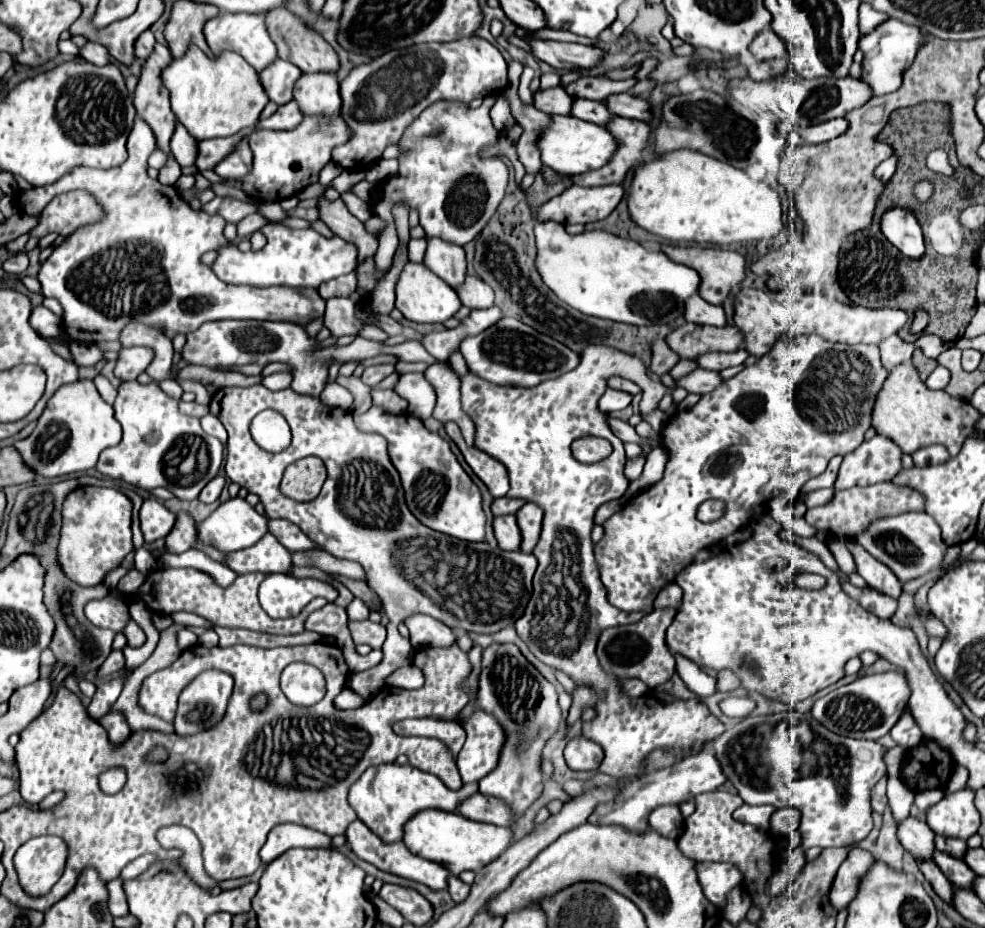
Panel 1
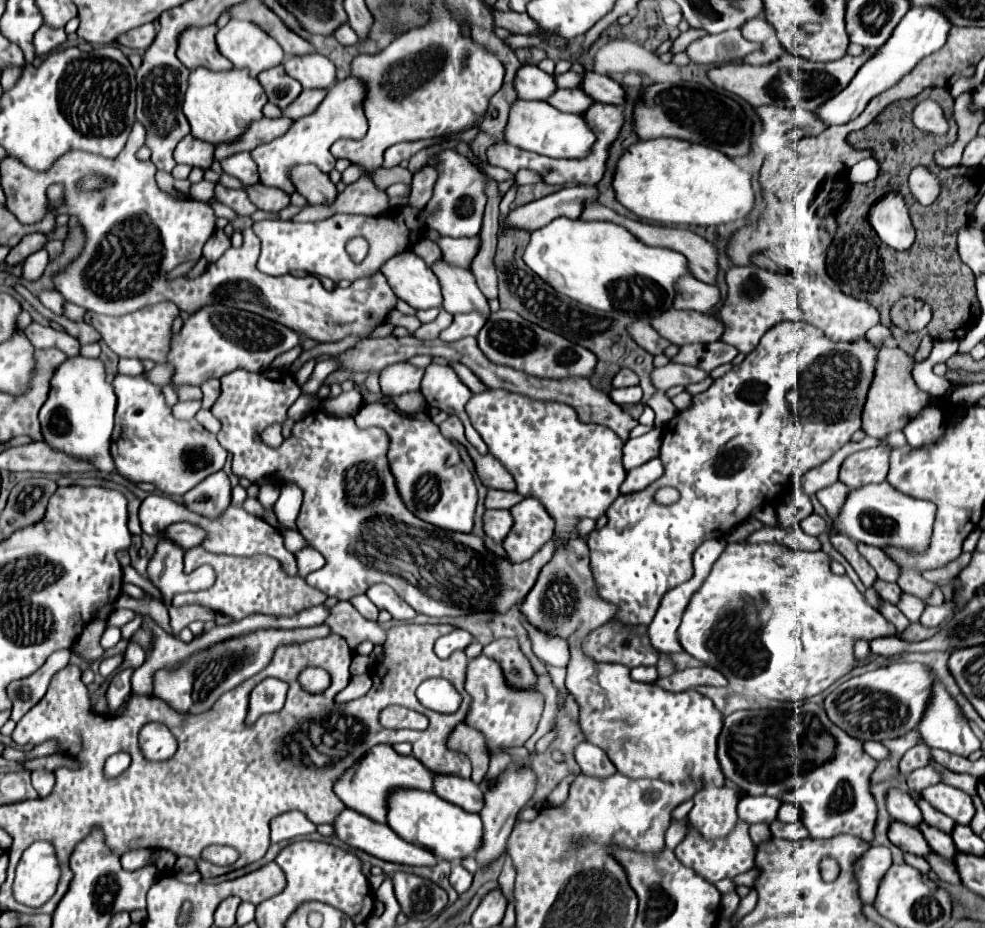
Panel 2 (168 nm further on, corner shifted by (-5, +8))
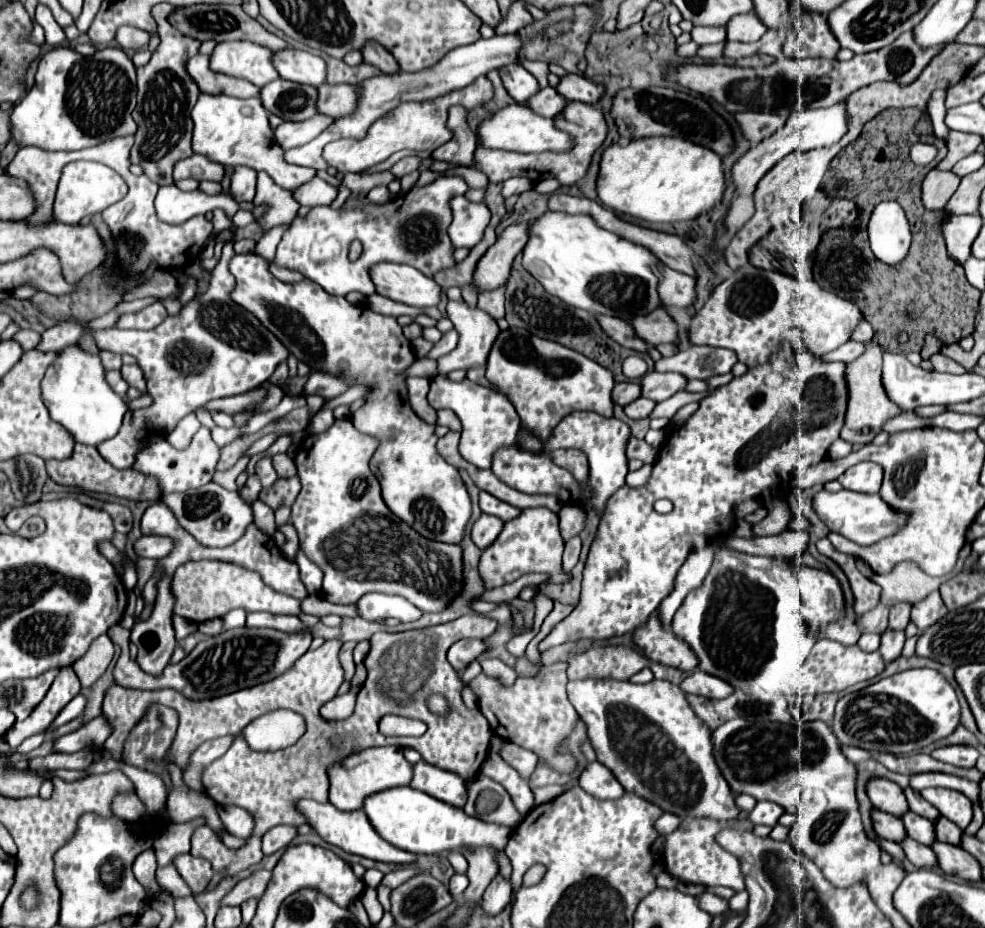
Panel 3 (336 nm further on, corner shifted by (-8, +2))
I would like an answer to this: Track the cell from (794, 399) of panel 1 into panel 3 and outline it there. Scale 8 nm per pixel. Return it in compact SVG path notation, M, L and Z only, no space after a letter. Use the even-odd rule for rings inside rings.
M783 345L769 363L749 369L725 387L713 389L713 393L699 403L697 413L691 415L683 427L675 429L663 443L649 481L637 489L625 485L609 497L583 571L581 599L575 609L539 643L539 653L567 641L625 635L643 625L659 603L673 591L675 575L695 544L707 544L707 535L731 533L733 511L739 503L759 497L765 489L787 481L799 465L809 467L823 461L829 445L839 439L839 431L845 421L847 387L843 373L845 363L821 363L807 351L793 353L789 345ZM801 435L803 455L797 455L797 437ZM657 499L671 499L675 505L673 511L667 515L653 511L653 503Z

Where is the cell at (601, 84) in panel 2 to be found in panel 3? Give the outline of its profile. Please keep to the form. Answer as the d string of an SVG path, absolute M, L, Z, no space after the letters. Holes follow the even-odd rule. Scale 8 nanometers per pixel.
M569 73L559 79L559 85L555 87L555 91L561 91L561 95L565 95L565 99L569 101L583 101L583 103L595 105L603 93L603 87L593 83L591 79Z

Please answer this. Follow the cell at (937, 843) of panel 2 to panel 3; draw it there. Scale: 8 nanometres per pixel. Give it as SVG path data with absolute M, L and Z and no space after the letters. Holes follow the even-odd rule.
M907 811L905 815L901 815L903 827L907 831L907 835L923 845L931 845L935 841L935 833L933 833L933 823L913 811Z

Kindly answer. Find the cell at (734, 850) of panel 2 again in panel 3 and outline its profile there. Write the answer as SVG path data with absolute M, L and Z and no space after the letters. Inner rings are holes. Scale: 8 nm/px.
M685 817L681 821L681 825L673 833L669 833L665 839L665 849L663 849L665 869L683 883L695 883L695 885L703 885L703 887L723 885L723 887L731 887L735 891L743 891L745 881L743 881L739 859L735 855L727 853L715 841L715 835L717 835L717 831L721 831L721 827L723 827L723 823L717 823L711 819Z

